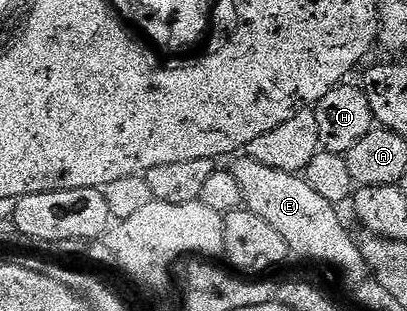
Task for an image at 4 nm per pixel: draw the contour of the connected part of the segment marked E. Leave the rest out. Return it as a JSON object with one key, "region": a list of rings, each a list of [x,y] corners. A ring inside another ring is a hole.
{"region":[[[247,156],[238,157],[237,160],[237,163],[232,163],[231,169],[235,180],[239,180],[239,188],[243,188],[245,193],[245,206],[255,216],[271,224],[271,228],[279,232],[294,255],[297,253],[299,257],[310,258],[313,262],[326,262],[342,270],[353,284],[366,279],[367,267],[358,239],[349,235],[348,228],[337,215],[338,207],[334,203],[323,200],[323,196],[319,196],[319,192],[315,192],[315,188],[311,188],[301,174],[279,172]]]}

